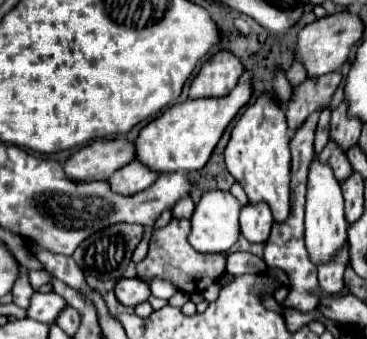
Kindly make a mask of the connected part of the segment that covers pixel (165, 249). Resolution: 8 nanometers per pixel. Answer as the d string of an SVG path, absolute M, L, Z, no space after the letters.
M171 220L165 228L153 232L151 244L149 244L149 254L145 260L137 264L137 278L143 282L151 282L151 278L163 278L171 282L179 292L183 294L195 294L199 290L207 290L211 284L219 282L225 276L227 268L227 258L225 254L201 254L197 252L189 242L189 230L191 222L189 220Z

